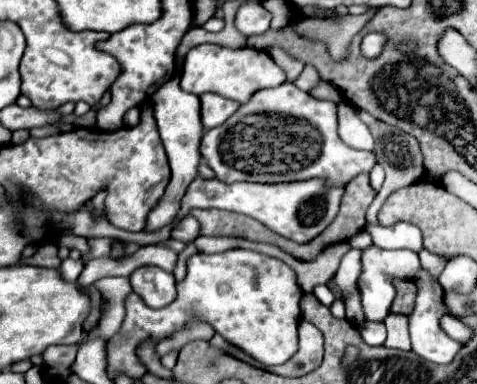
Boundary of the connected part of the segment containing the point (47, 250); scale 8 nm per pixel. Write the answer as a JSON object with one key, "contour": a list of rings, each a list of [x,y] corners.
{"contour":[[[53,244],[39,246],[38,251],[30,258],[21,259],[21,264],[36,265],[38,267],[58,268],[61,260],[58,257],[58,249]]]}

